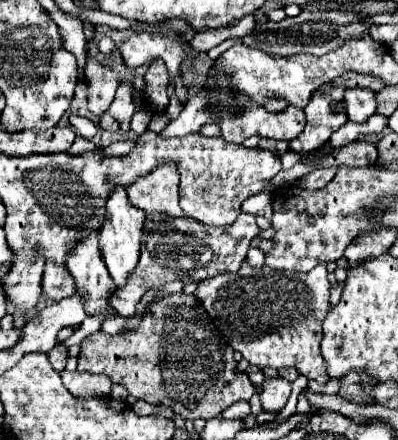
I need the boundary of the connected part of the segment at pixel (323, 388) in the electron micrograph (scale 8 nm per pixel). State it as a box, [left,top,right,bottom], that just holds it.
[309,379,339,395]

